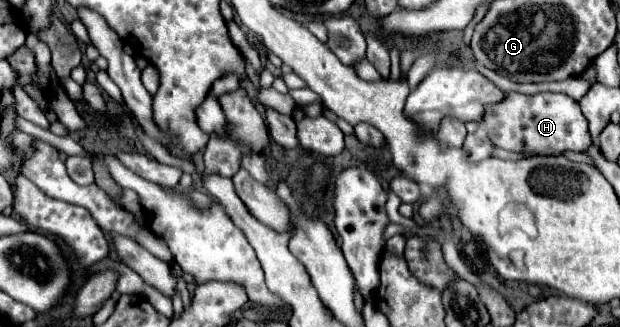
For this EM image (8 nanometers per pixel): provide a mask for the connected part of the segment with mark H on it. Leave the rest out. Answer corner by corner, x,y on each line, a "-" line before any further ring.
510,92
500,104
488,108
484,126
492,144
504,150
526,150
530,154
562,154
566,150
584,152
592,140
588,134
588,122
580,110
578,100
566,94
542,92
534,96
524,96

